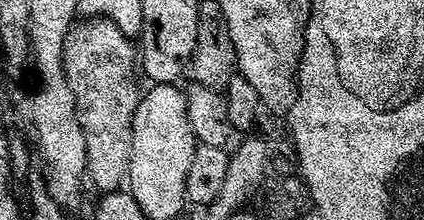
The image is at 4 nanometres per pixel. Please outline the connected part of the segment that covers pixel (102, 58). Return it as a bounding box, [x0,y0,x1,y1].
[64,18,142,192]

